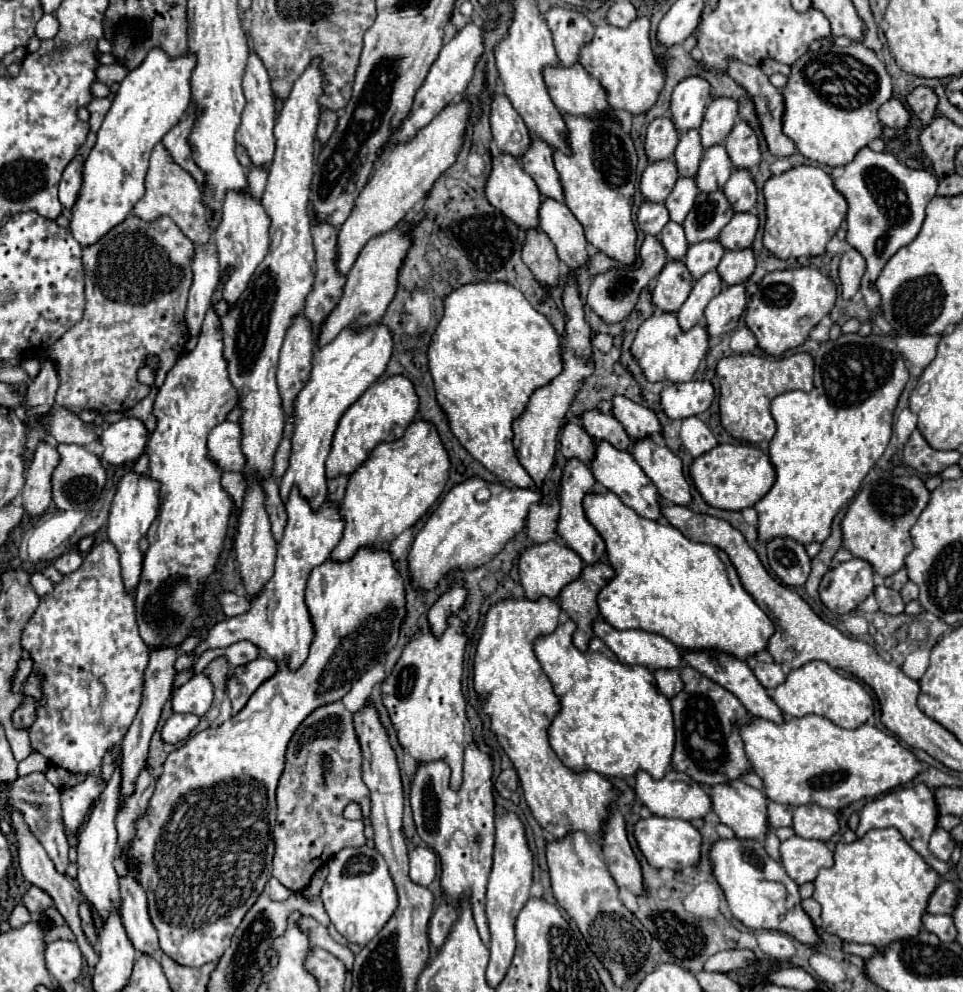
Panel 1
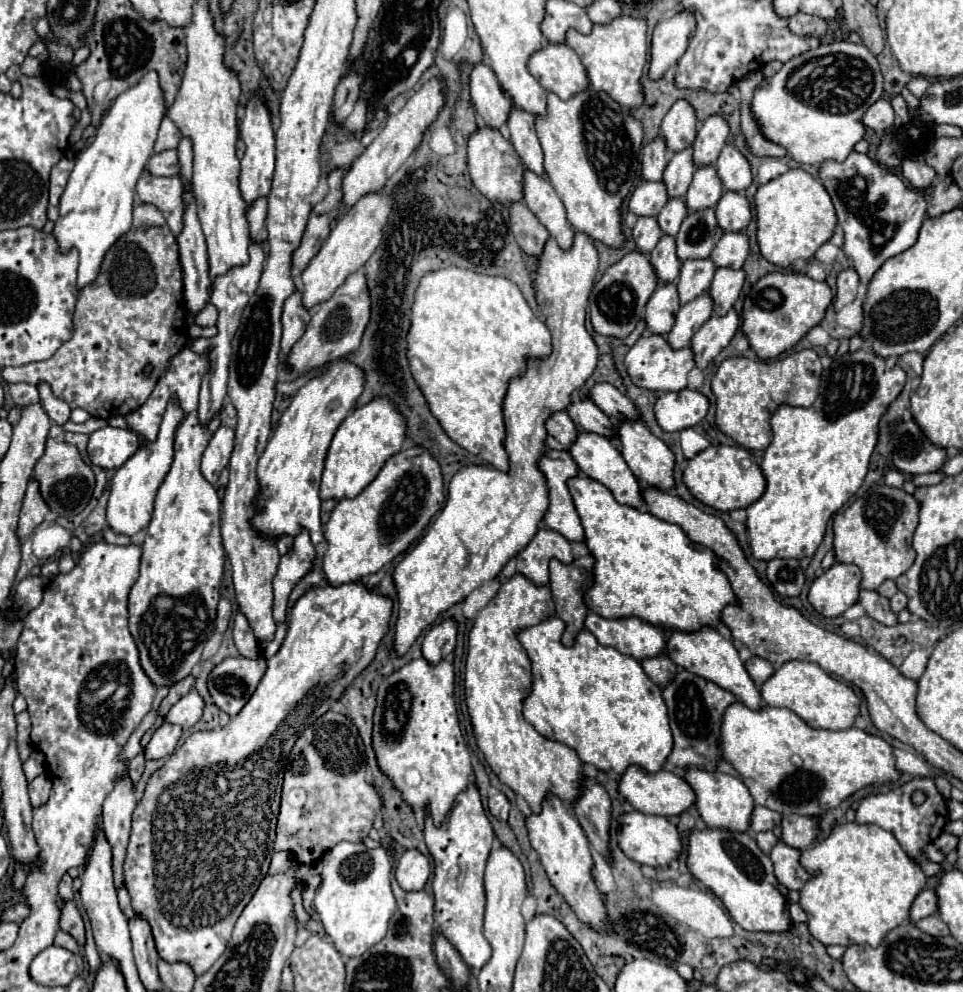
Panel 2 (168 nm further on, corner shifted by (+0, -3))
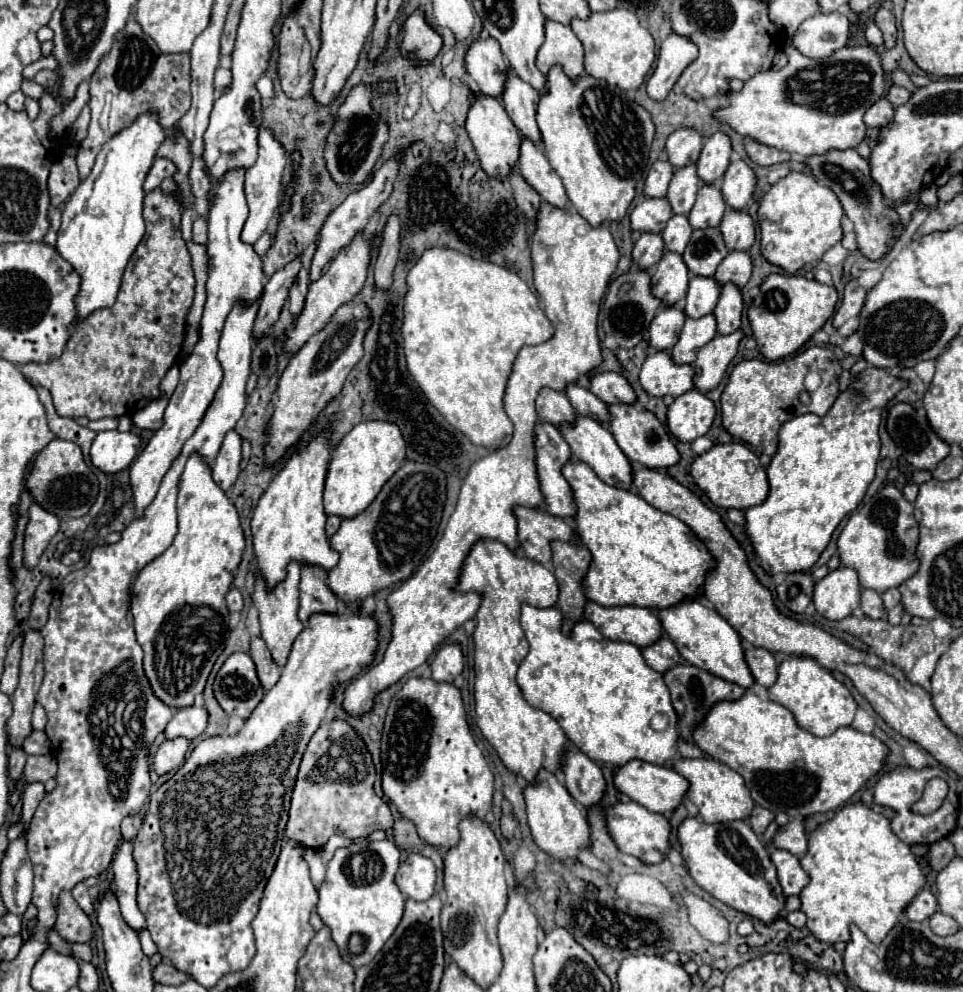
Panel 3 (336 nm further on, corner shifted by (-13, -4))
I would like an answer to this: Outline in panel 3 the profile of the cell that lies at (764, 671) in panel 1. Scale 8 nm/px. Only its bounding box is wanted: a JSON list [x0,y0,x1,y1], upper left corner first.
[745,647,777,687]

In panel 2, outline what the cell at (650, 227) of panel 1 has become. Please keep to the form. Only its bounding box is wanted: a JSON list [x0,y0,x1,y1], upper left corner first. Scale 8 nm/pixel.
[632,216,662,254]

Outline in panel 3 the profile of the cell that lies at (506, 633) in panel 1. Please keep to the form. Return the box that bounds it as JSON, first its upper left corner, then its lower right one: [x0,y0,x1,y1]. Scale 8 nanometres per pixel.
[455,539,567,783]

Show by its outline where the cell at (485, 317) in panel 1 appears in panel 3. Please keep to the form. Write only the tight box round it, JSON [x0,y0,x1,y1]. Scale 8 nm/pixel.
[401,247,553,449]

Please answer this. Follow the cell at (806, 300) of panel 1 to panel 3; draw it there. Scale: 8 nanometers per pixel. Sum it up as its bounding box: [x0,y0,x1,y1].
[747,275,835,361]

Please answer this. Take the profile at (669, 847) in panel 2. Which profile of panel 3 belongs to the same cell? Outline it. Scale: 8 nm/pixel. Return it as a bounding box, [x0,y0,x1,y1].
[603,801,671,863]

